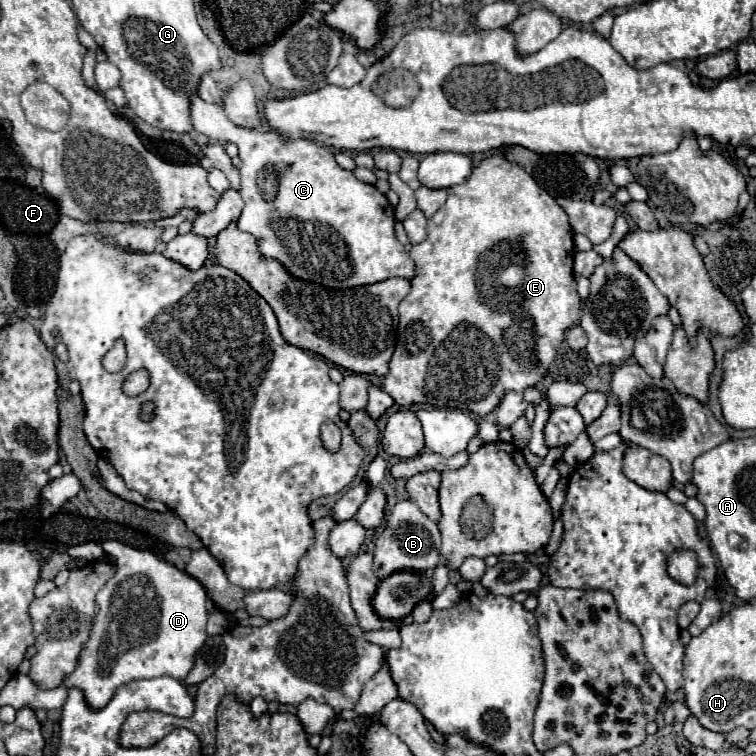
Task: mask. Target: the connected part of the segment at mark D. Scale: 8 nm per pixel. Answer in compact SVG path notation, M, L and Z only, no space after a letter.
M106 540L102 542L102 548L118 570L114 578L110 578L96 596L98 612L90 630L90 640L84 644L80 652L78 668L70 676L66 676L66 680L62 682L64 688L70 688L70 686L80 688L86 696L86 702L92 708L106 706L108 700L114 696L116 688L132 680L170 676L182 682L194 666L194 656L198 648L202 648L202 644L208 638L208 632L206 632L208 594L198 580L174 568L172 564L160 560L152 552L136 550L118 540Z

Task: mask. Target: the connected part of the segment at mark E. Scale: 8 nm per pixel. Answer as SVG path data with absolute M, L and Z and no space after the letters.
M494 154L486 160L482 160L480 166L476 166L470 174L470 178L460 184L452 186L446 204L428 220L428 236L422 244L414 244L410 250L412 260L416 262L416 278L412 280L410 294L400 302L398 307L399 324L397 328L397 341L392 360L390 360L390 372L382 378L380 388L386 390L396 404L400 406L412 406L412 404L430 404L438 408L462 408L476 414L488 414L492 412L502 396L506 392L522 392L528 386L536 386L546 378L546 372L556 356L558 344L564 340L564 330L570 328L580 320L582 314L582 300L576 292L576 282L572 276L572 258L574 258L574 242L570 232L568 216L566 212L556 204L556 200L542 190L534 178L524 172L520 166L510 164L506 158Z

